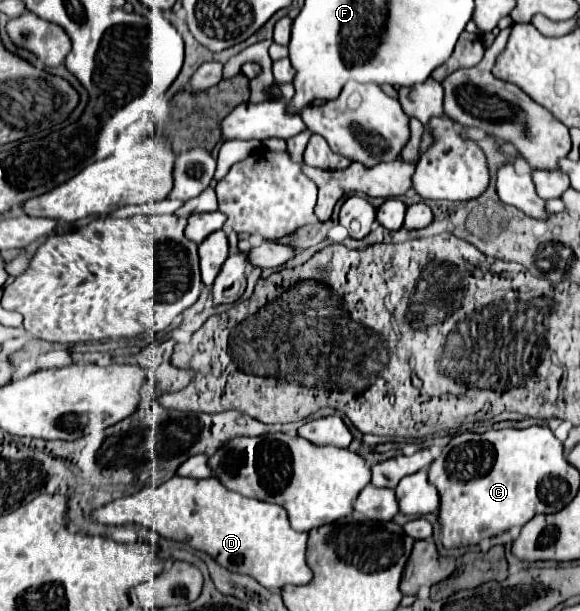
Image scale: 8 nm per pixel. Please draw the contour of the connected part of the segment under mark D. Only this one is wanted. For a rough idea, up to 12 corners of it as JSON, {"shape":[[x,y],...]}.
{"shape":[[216,477],[92,513],[206,551],[266,589],[306,585],[308,533]]}

